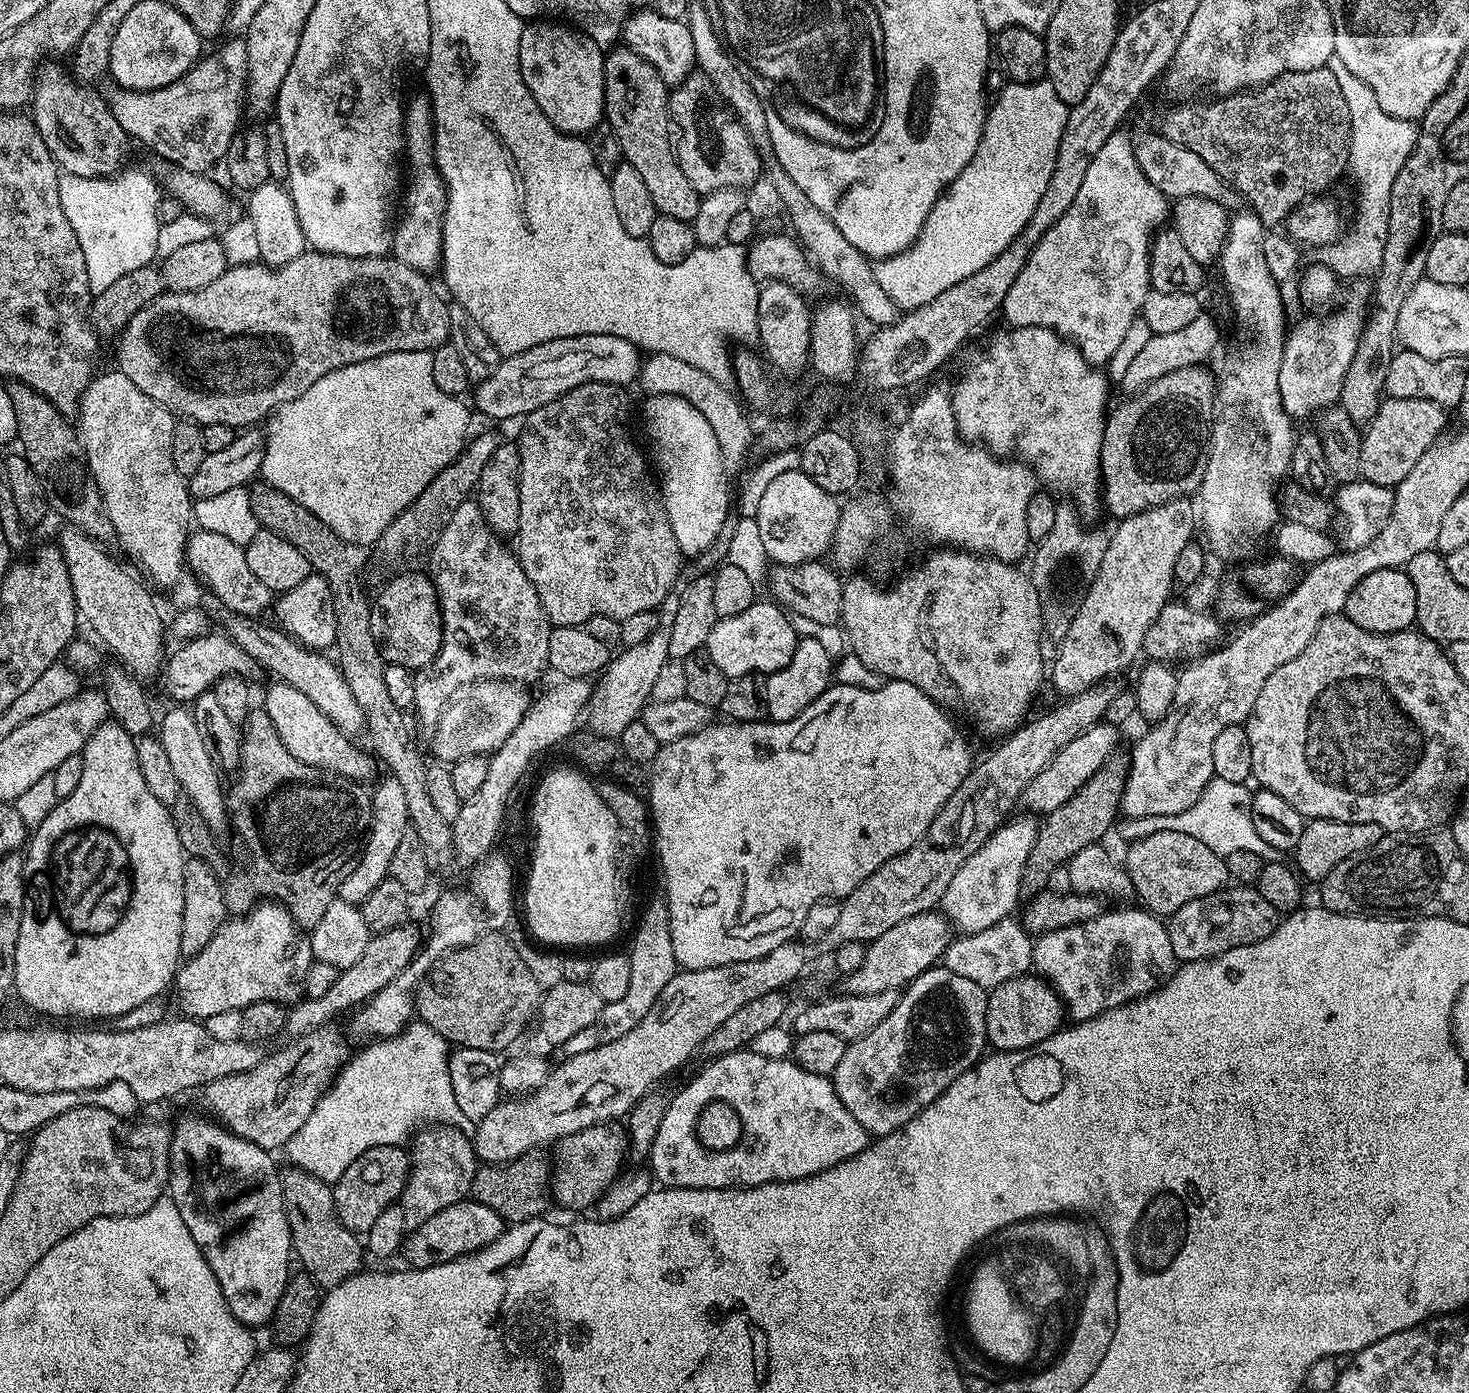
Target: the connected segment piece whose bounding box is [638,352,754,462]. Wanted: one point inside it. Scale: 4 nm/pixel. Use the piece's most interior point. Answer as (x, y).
(660, 373)

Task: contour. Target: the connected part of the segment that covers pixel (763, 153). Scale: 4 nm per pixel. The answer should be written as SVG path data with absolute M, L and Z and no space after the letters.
M689 3L686 23L690 30L690 38L694 38L696 68L703 72L706 78L710 78L710 82L714 82L718 94L722 94L722 98L729 108L742 122L746 134L750 134L752 145L758 150L761 161L771 161L773 159L772 143L770 142L770 130L766 126L766 110L762 98L758 98L758 94L754 94L754 86L750 86L750 82L746 82L740 65L736 63L732 53L724 47L724 41L721 40L719 32L713 26L710 14L704 8L703 3Z

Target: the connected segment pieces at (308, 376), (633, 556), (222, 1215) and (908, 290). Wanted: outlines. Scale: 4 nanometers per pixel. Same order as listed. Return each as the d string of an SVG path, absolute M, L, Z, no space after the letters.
M305 250L294 262L286 262L281 268L269 268L259 262L255 264L238 264L229 266L222 274L222 278L214 278L210 286L202 290L189 292L165 291L163 296L154 298L138 314L128 319L123 332L119 333L120 353L117 354L118 371L126 374L142 394L146 394L154 402L158 402L168 412L177 418L187 418L191 423L198 425L225 424L237 430L256 426L272 415L277 408L286 402L294 402L298 394L306 394L318 378L338 370L342 366L357 364L370 358L378 358L382 354L391 352L426 352L438 347L439 344L449 343L450 321L448 322L448 308L432 293L428 285L429 277L425 273L406 266L401 260L389 254L386 256L367 256L354 258L353 256L335 256L315 250Z
M590 382L589 384L583 384L582 386L574 386L574 390L570 390L569 392L562 394L560 397L554 398L553 401L547 402L544 406L539 406L538 409L524 416L522 420L524 425L520 428L520 440L518 439L518 447L520 450L520 513L518 514L518 526L514 533L514 541L516 540L516 544L514 543L514 551L519 559L520 565L522 566L522 570L526 574L526 578L530 578L530 582L534 586L534 590L542 602L545 614L548 615L548 619L556 626L561 624L582 626L587 620L594 618L595 616L609 616L610 618L620 621L622 618L626 618L626 614L639 614L642 610L651 612L659 609L660 604L668 595L670 595L673 589L675 589L672 587L675 586L676 579L680 576L680 560L682 561L682 553L678 546L678 538L674 538L674 530L670 530L670 518L666 514L664 498L660 495L657 481L654 479L653 473L650 471L649 461L646 459L646 456L646 461L644 461L644 456L640 453L639 446L632 441L632 432L628 429L628 396L624 392L627 391L625 391L621 385L607 384L606 382Z
M211 1118L204 1120L182 1120L174 1126L170 1150L168 1151L168 1187L167 1195L178 1206L178 1214L182 1214L182 1222L186 1222L186 1230L190 1230L190 1238L198 1242L198 1250L201 1256L206 1258L206 1262L212 1271L213 1281L222 1297L222 1304L226 1307L227 1315L234 1317L238 1323L247 1326L249 1329L256 1328L259 1324L267 1325L272 1319L274 1310L282 1298L282 1290L286 1290L290 1269L288 1263L293 1263L294 1253L292 1250L292 1231L286 1218L284 1209L284 1186L281 1173L276 1173L276 1164L272 1161L273 1153L266 1148L254 1146L252 1142L246 1142L238 1138L233 1132L228 1131L222 1124L216 1123Z
M1046 78L1032 84L1005 83L993 100L974 158L936 199L911 248L875 261L878 282L897 309L924 306L942 290L958 286L962 278L970 278L994 262L1027 226L1038 198L1046 194L1069 105L1054 94L1054 86Z

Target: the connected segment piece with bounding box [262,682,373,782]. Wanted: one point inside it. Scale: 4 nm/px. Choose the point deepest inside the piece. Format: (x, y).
(305, 731)

